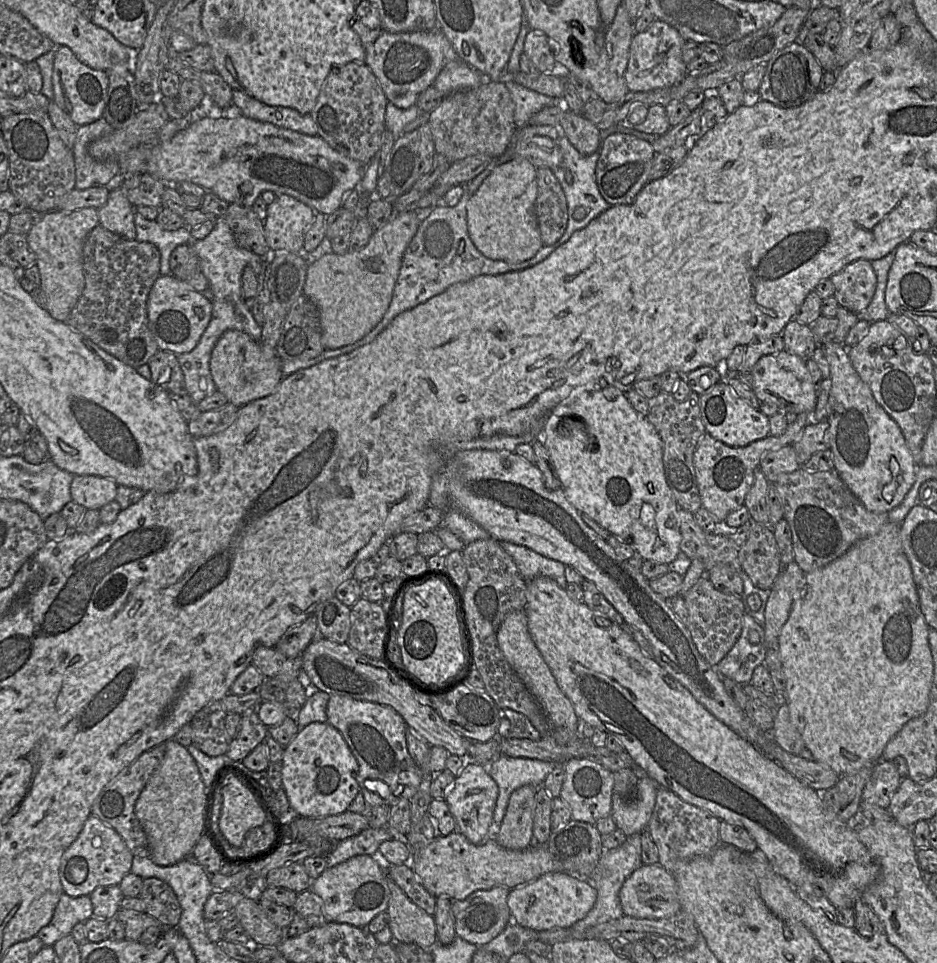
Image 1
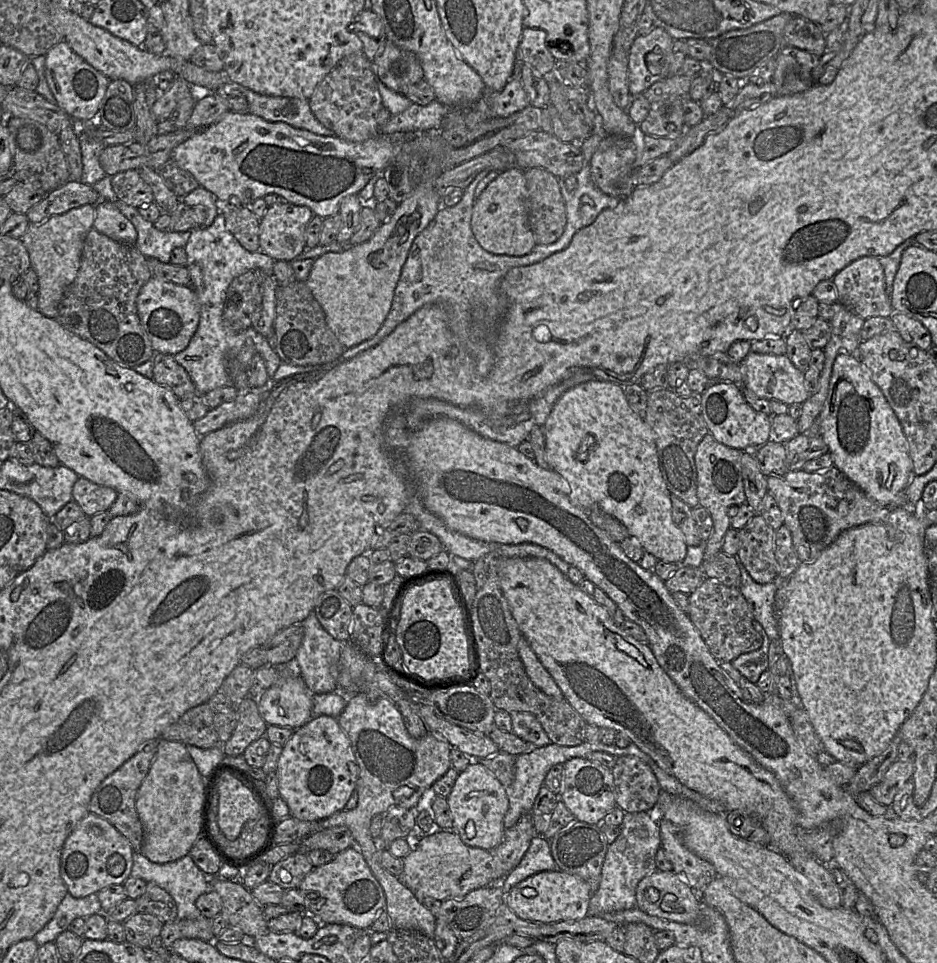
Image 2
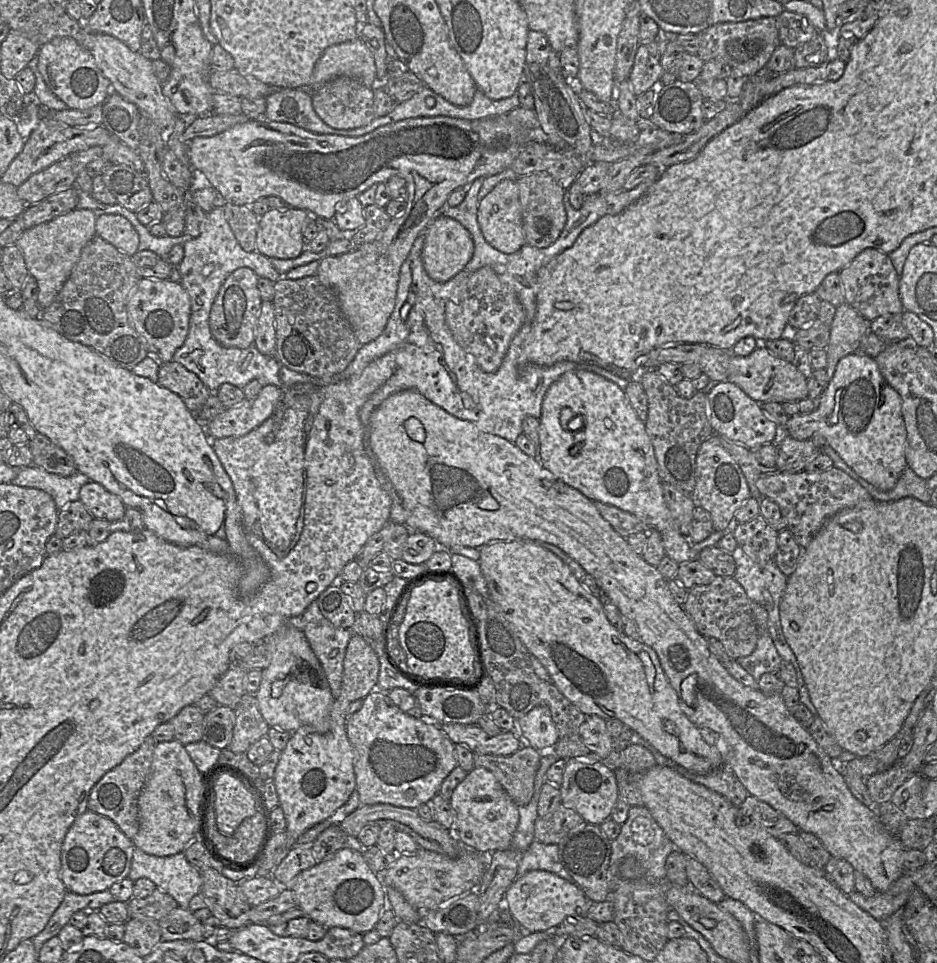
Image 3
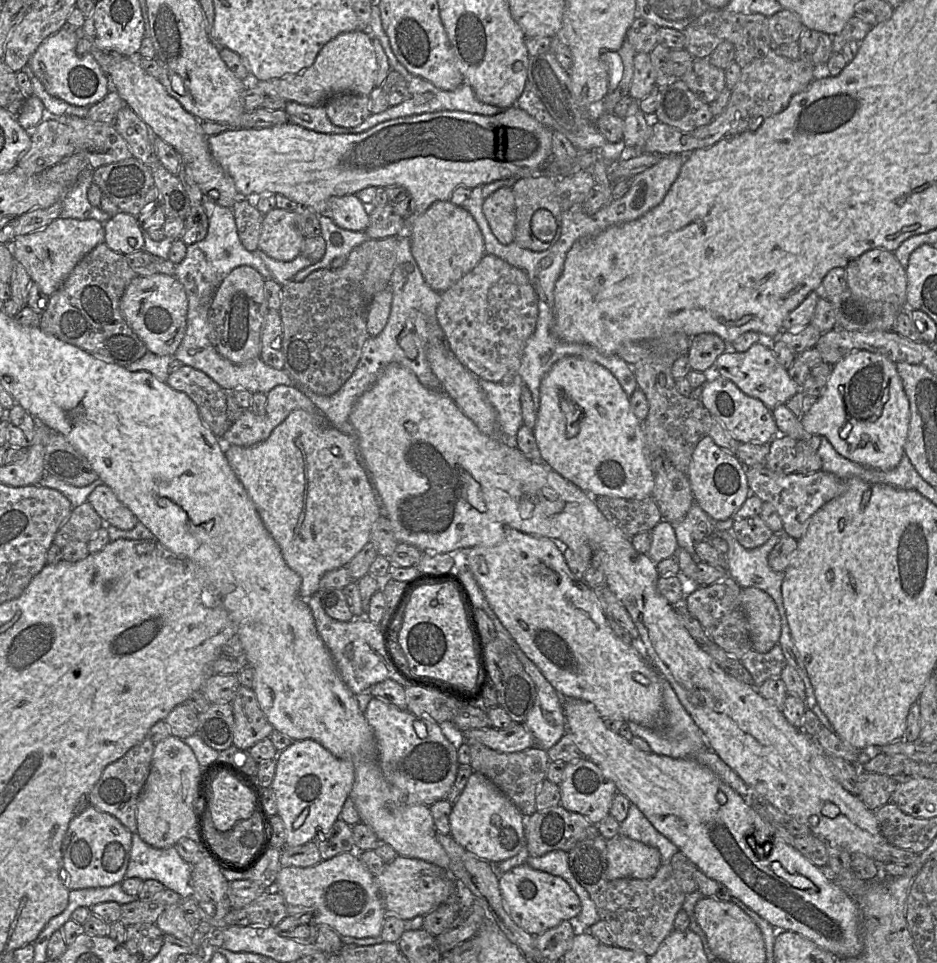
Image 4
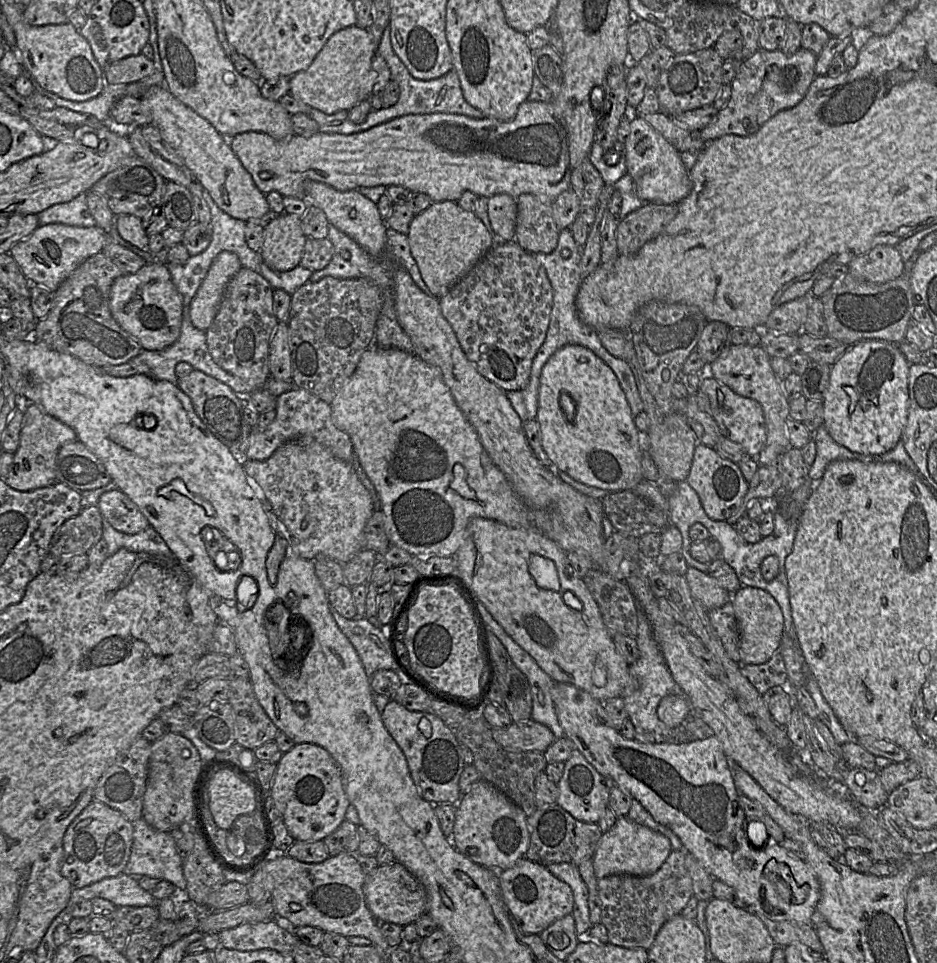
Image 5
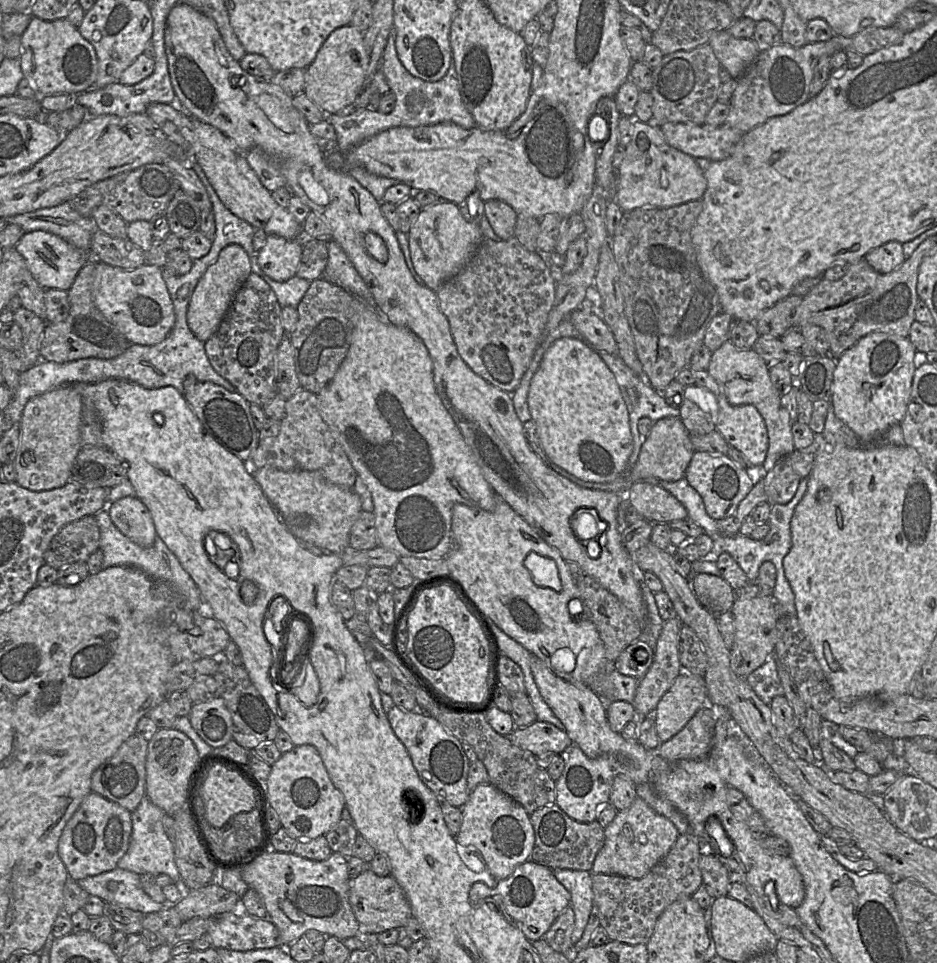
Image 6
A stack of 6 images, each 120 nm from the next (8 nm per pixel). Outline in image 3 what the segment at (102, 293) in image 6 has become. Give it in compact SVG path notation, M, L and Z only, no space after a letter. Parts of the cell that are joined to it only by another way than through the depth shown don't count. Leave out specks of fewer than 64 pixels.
M142 277L128 298L126 310L130 323L143 338L149 355L161 364L172 361L176 350L183 345L190 325L191 301L182 284L170 278Z

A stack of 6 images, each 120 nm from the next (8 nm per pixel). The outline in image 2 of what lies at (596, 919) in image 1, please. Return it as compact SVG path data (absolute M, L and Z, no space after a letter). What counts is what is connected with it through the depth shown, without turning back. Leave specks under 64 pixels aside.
M648 812L625 813L620 828L619 836L607 847L599 888L590 898L588 915L601 918L605 913L636 907L638 883L657 870L655 856L661 848L658 823L650 817Z

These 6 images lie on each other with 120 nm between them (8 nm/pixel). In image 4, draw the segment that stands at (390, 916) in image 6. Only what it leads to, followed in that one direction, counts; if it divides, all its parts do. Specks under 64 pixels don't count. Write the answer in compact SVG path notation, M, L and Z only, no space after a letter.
M397 855L391 862L386 863L382 872L375 876L375 883L382 899L386 916L394 916L401 920L410 920L416 916L424 917L439 905L445 903L456 890L456 880L451 872L432 863L417 858Z

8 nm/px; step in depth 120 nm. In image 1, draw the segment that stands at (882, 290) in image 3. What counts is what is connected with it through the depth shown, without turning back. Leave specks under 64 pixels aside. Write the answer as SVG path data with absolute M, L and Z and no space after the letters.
M859 259L846 265L830 277L838 304L847 310L860 313L871 303L877 276L869 260Z

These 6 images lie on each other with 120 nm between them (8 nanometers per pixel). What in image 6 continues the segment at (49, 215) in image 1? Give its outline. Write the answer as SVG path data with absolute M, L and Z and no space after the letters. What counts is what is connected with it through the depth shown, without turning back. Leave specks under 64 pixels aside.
M42 230L25 233L15 249L23 256L29 271L40 286L44 289L61 289L66 292L80 269L93 259L90 251L81 251L61 237Z

